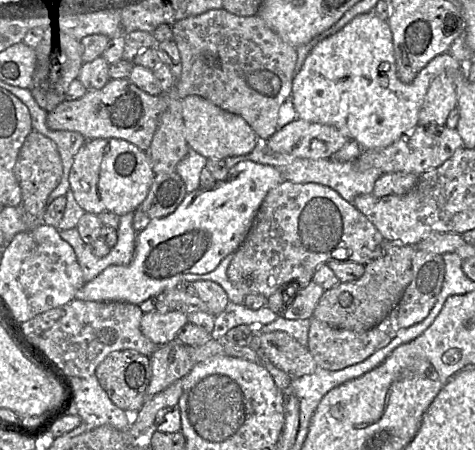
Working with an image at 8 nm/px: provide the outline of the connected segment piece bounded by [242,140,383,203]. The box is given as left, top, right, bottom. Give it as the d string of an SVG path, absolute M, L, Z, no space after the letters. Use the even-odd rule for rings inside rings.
M258 140L255 149L249 154L242 156L245 156L250 161L275 167L281 173L284 181L317 183L332 188L350 203L359 195L371 194L376 180L383 174L381 170L376 168L360 169L354 160L347 162L335 161L333 159L312 160L288 154L274 154L267 150L266 143L263 140Z

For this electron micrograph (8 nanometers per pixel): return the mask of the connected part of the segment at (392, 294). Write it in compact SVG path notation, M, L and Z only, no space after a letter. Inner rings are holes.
M385 240L381 254L366 263L363 275L354 281L340 282L324 291L313 317L330 327L363 332L380 324L395 308L412 279L415 246Z

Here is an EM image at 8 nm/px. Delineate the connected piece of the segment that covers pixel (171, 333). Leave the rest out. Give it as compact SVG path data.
M157 311L143 314L140 322L142 334L162 346L177 339L180 329L189 323L188 315L180 311L162 314Z

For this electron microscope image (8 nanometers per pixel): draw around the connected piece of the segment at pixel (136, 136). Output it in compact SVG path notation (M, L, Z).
M128 78L110 79L101 89L88 90L80 99L68 99L60 103L48 112L47 125L52 130L79 132L86 140L123 139L146 152L165 108L166 100L162 94L150 95Z

